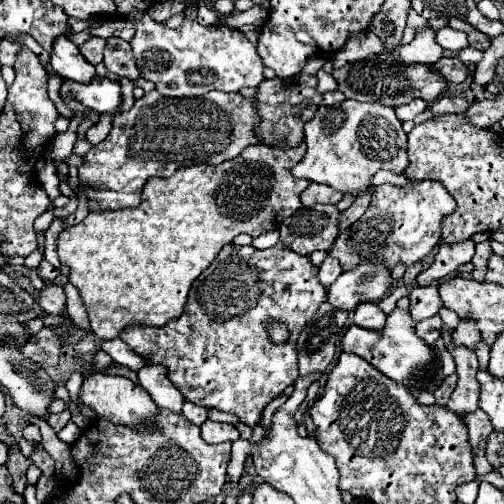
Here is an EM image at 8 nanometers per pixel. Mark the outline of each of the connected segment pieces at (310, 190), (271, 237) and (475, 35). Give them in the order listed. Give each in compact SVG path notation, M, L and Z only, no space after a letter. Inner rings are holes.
M312 182L312 184L302 192L300 200L302 200L302 204L304 204L306 208L310 208L310 206L314 206L316 202L322 202L322 204L338 204L338 202L342 200L342 196L344 196L344 194L342 194L340 190L336 190L336 188L328 186L328 184Z
M272 230L272 232L260 234L258 238L254 238L252 246L258 248L258 250L264 250L264 248L272 248L272 246L276 246L278 240L280 240L280 232L278 232L278 230Z
M450 18L450 24L448 24L448 26L466 32L466 34L468 34L468 42L470 42L470 46L474 46L476 50L482 50L482 52L484 52L484 50L490 46L490 38L488 38L486 34L482 34L482 32L476 30L472 24L468 24L468 22L460 20L460 18Z

